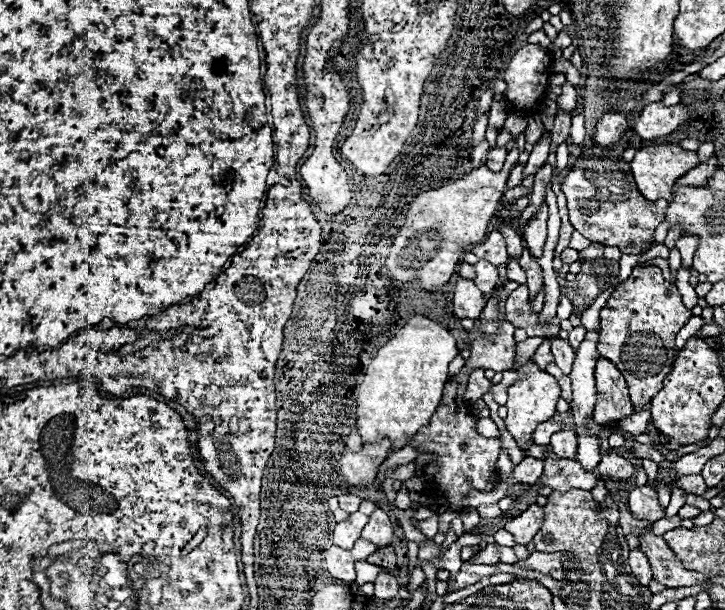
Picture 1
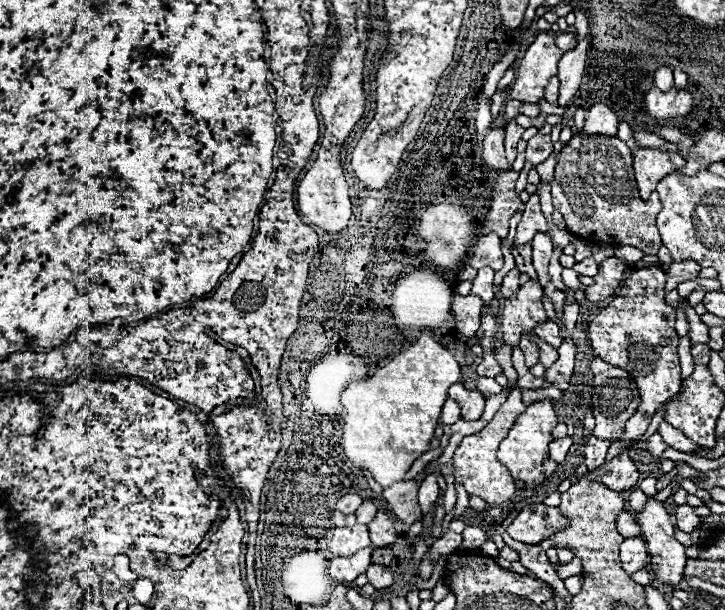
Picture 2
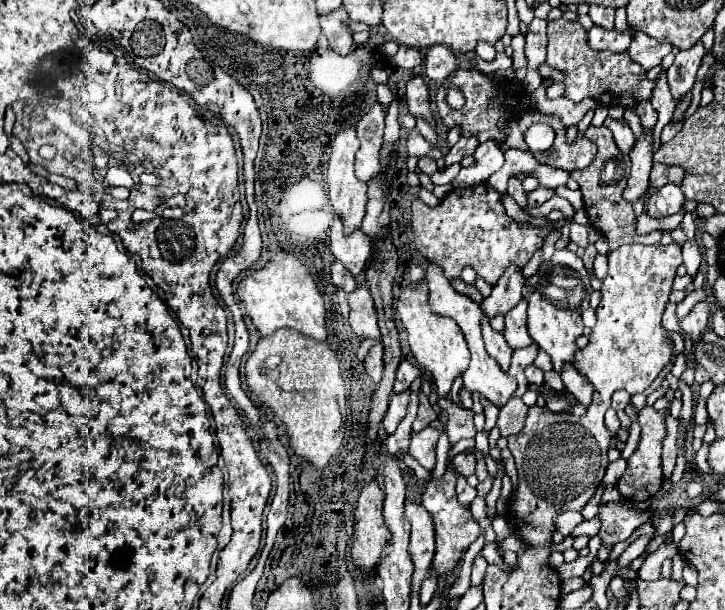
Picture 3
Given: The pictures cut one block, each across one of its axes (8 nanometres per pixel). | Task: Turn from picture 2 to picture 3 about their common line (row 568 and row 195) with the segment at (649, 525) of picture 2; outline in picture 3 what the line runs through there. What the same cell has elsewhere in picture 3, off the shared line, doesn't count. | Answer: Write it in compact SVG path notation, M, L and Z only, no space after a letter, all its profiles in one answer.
M666 184L664 188L656 190L654 194L648 196L646 200L646 214L650 218L666 218L672 216L680 210L684 202L684 194L680 190L680 186L676 184Z

